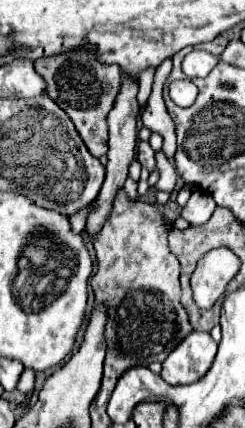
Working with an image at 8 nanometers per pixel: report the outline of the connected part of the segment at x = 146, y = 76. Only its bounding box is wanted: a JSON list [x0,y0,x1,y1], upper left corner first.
[138,69,154,111]

